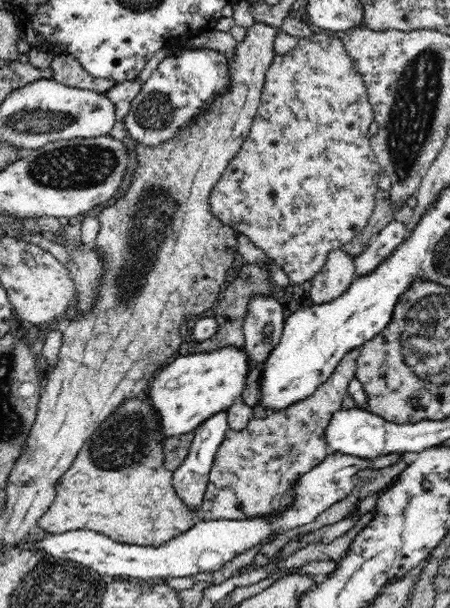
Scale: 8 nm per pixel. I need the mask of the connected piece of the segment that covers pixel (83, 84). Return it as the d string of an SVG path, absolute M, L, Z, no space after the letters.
M65 52L55 55L50 69L54 73L53 78L56 82L72 88L104 93L117 85L114 79L92 76L80 65L76 57Z

